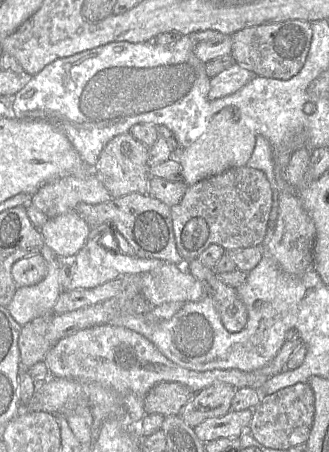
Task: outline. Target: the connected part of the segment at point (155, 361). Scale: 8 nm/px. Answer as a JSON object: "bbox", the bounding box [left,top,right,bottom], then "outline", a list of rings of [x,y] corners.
{"bbox":[43,324,249,396],"outline":[[[111,324],[92,326],[60,339],[52,345],[43,361],[49,370],[49,377],[108,384],[120,393],[132,392],[139,396],[145,396],[160,382],[180,383],[194,393],[216,384],[228,384],[235,389],[248,386],[249,372],[238,369],[203,372],[185,369],[165,357],[141,334]]]}

